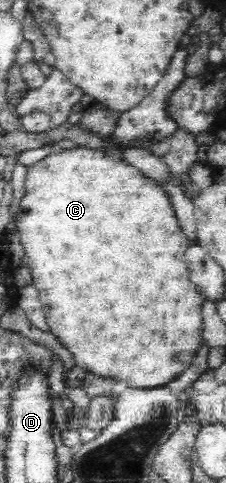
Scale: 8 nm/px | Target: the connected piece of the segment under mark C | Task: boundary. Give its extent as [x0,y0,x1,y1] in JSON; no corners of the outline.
[16,147,205,390]

